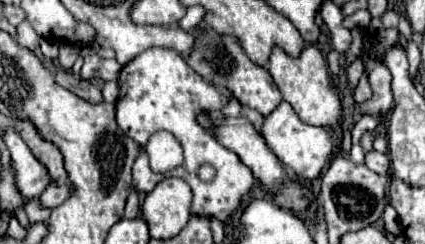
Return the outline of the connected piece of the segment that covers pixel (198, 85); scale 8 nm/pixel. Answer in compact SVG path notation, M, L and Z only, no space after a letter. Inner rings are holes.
M151 48L141 56L133 58L127 66L123 66L119 74L119 86L121 94L117 100L117 124L127 136L145 146L151 134L155 134L157 130L167 130L179 140L179 144L185 150L185 162L179 168L165 174L155 174L147 166L147 154L141 152L133 164L133 188L137 192L149 194L163 178L177 176L183 178L193 190L193 214L217 218L221 222L229 218L239 206L241 198L249 194L249 190L257 182L249 168L241 164L237 154L223 148L197 124L199 112L221 116L221 108L229 102L227 94L217 92L209 82L197 76L197 72L193 72L193 68L189 68L187 62L181 60L181 56L177 56L177 52L163 48ZM201 164L211 164L215 168L215 178L211 182L203 182L197 176L197 168Z

